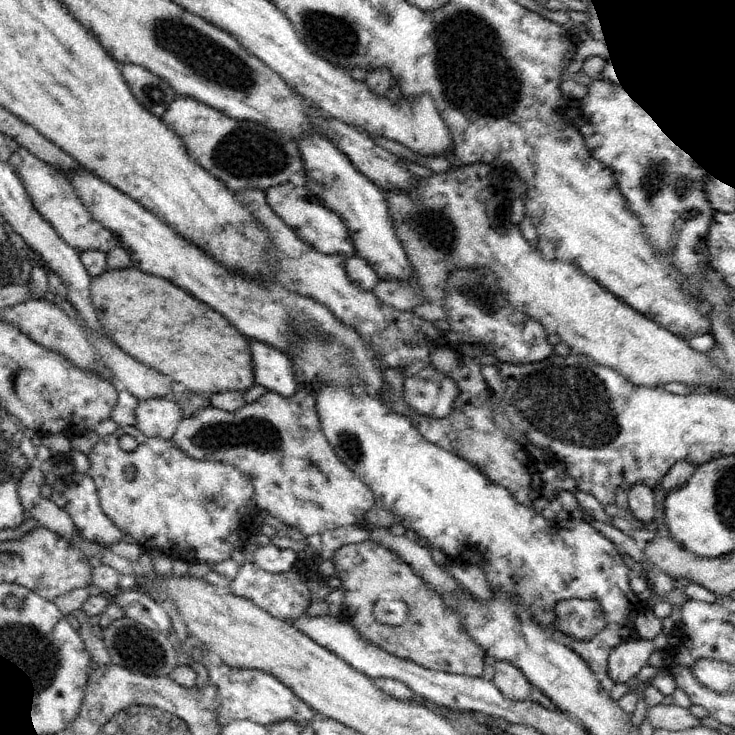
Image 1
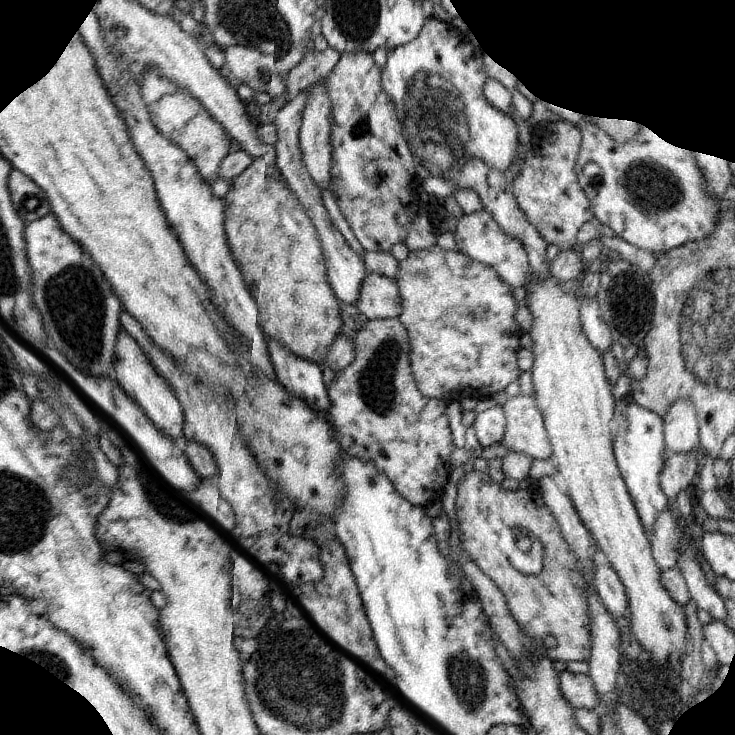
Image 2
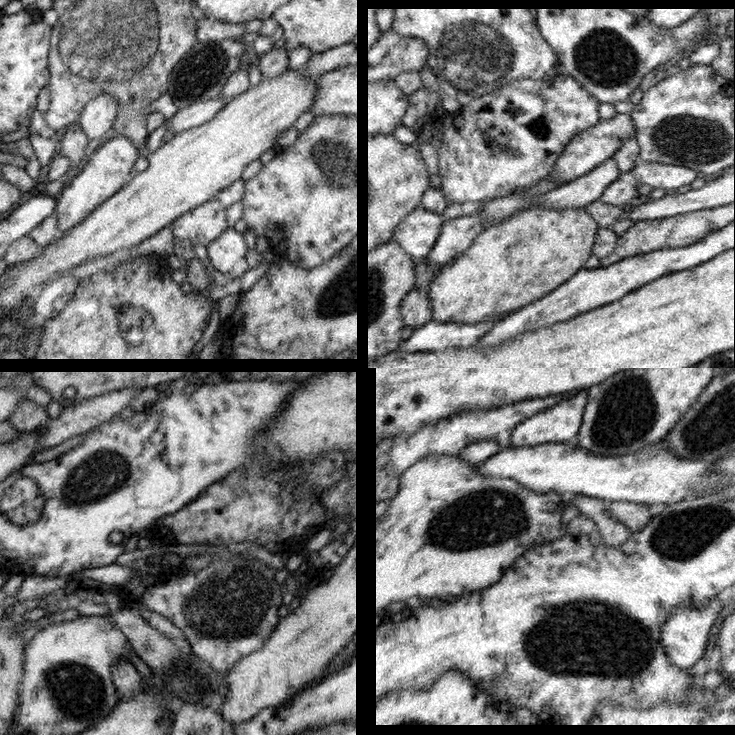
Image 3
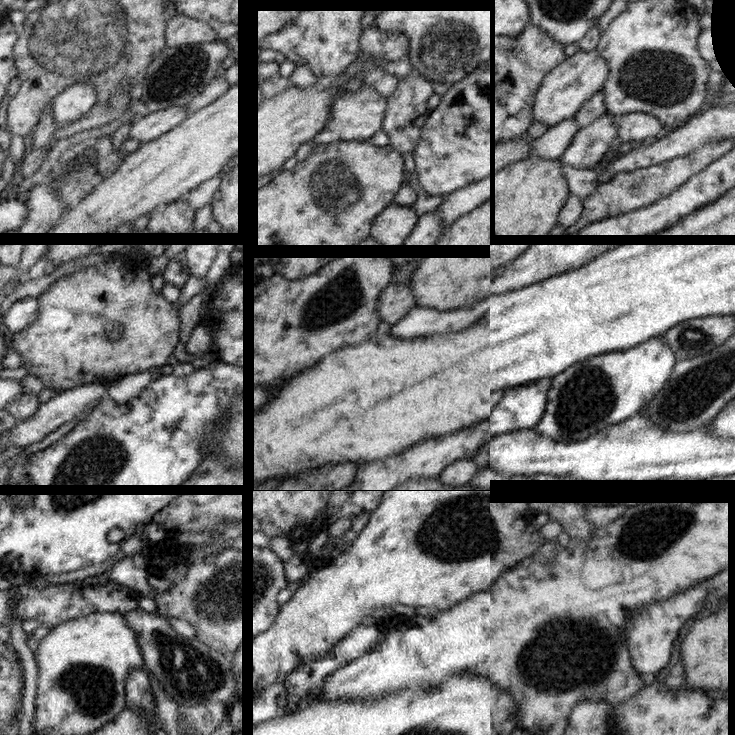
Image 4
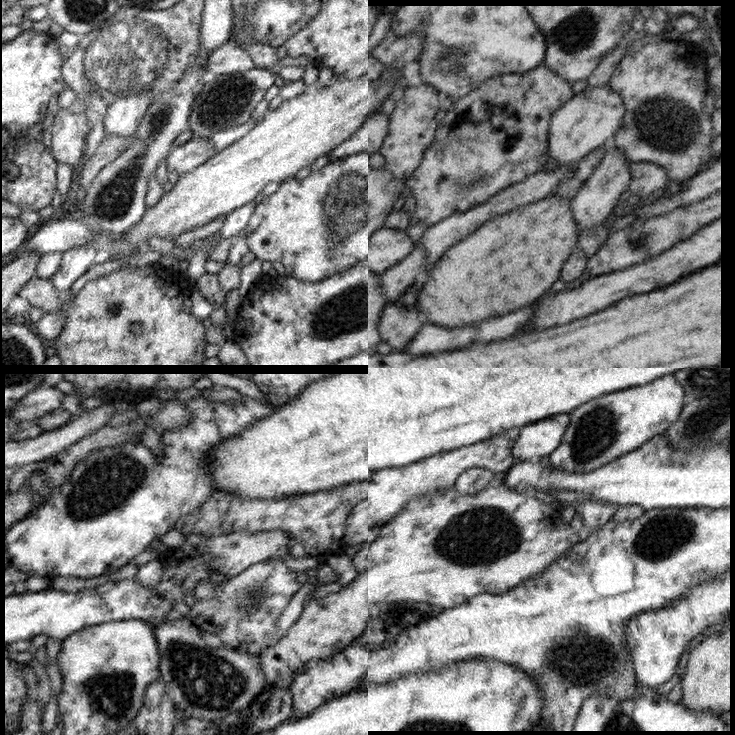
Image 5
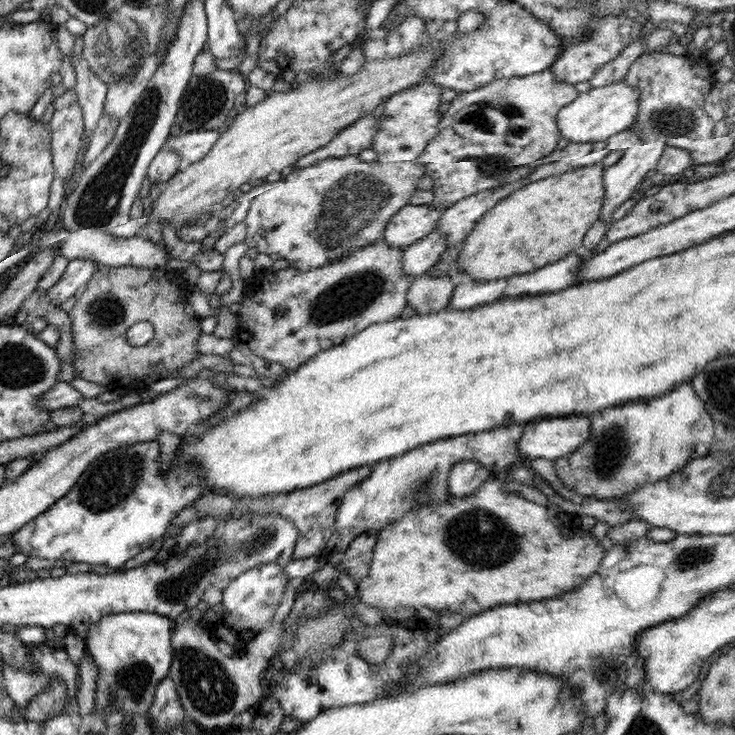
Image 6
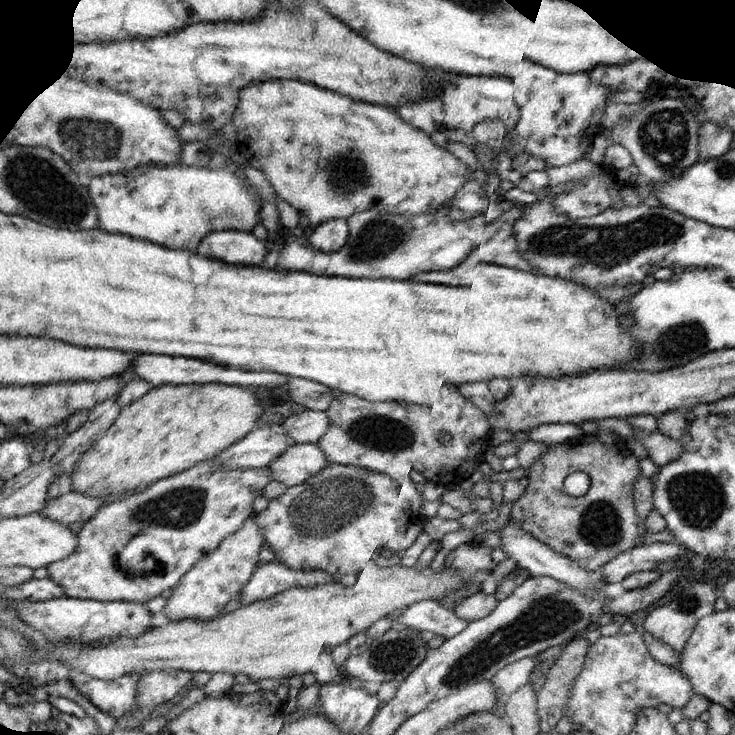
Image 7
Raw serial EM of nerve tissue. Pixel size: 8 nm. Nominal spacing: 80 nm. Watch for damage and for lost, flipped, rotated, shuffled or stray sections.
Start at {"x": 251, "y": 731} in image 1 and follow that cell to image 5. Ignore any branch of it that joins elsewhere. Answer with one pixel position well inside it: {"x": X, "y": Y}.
{"x": 123, "y": 119}

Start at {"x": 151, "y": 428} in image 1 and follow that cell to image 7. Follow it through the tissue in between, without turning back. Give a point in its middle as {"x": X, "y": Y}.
{"x": 301, "y": 459}

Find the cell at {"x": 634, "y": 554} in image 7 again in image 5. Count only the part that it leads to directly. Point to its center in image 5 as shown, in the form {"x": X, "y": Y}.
{"x": 78, "y": 262}

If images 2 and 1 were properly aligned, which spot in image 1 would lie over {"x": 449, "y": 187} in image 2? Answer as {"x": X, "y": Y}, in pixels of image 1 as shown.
{"x": 41, "y": 466}

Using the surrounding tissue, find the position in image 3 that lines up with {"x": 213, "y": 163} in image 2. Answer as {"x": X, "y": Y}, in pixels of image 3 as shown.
{"x": 619, "y": 247}

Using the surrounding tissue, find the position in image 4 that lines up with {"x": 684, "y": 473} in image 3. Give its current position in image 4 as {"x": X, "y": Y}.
{"x": 654, "y": 449}

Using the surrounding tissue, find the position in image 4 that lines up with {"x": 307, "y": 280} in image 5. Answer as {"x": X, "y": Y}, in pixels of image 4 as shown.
{"x": 292, "y": 277}

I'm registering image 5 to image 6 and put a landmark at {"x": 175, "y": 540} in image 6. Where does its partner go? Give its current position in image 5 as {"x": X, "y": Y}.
{"x": 164, "y": 548}

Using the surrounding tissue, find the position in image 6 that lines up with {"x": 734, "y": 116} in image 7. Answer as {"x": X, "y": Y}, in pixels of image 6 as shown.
{"x": 163, "y": 730}

